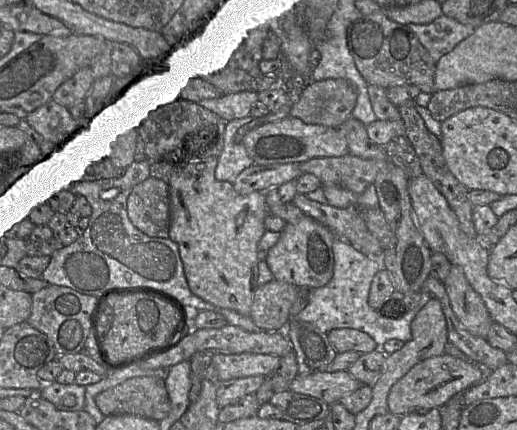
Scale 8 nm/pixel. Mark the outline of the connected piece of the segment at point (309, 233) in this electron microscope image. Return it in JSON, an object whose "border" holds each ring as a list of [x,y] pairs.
{"border":[[[304,214],[297,222],[286,223],[278,241],[267,250],[266,263],[274,280],[293,284],[299,288],[320,288],[333,275],[333,243],[336,234],[309,215]]]}

